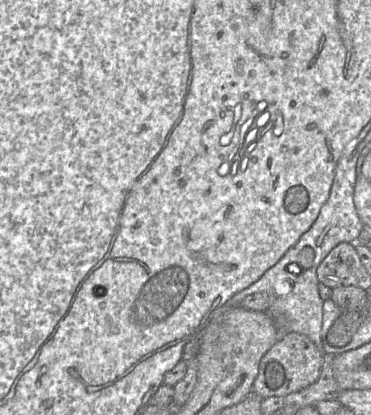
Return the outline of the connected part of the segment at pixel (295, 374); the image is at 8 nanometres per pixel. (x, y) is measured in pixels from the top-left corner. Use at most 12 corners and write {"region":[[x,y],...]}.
{"region":[[287,333],[262,357],[253,391],[286,397],[317,381],[324,353]]}

